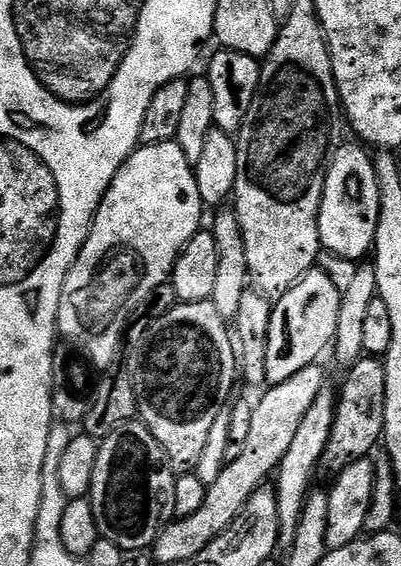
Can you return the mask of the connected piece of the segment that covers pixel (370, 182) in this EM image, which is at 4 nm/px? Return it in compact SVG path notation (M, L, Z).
M342 143L329 160L319 210L319 234L322 249L328 255L361 262L372 253L375 226L379 226L379 182L375 178L373 156L365 153L360 143L352 143Z

